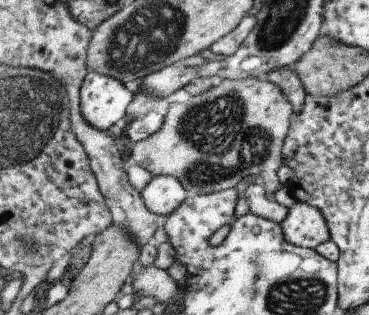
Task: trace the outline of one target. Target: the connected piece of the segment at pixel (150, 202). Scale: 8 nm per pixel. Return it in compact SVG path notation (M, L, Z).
M169 175L153 176L141 194L146 207L158 215L170 215L190 197L181 181Z

